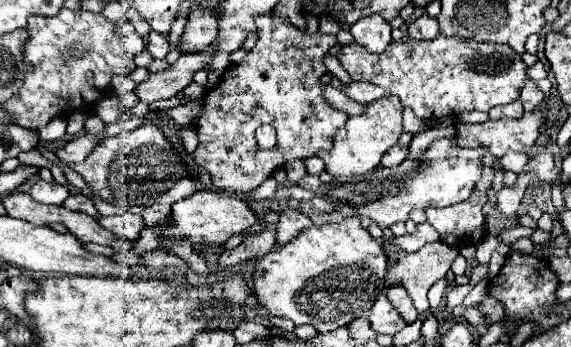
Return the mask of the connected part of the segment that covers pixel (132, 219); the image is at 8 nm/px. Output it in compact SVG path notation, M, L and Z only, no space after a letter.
M119 213L119 215L111 215L111 217L99 217L97 219L101 227L105 227L107 231L127 239L127 241L135 241L137 235L143 229L143 219L139 215L133 213Z

